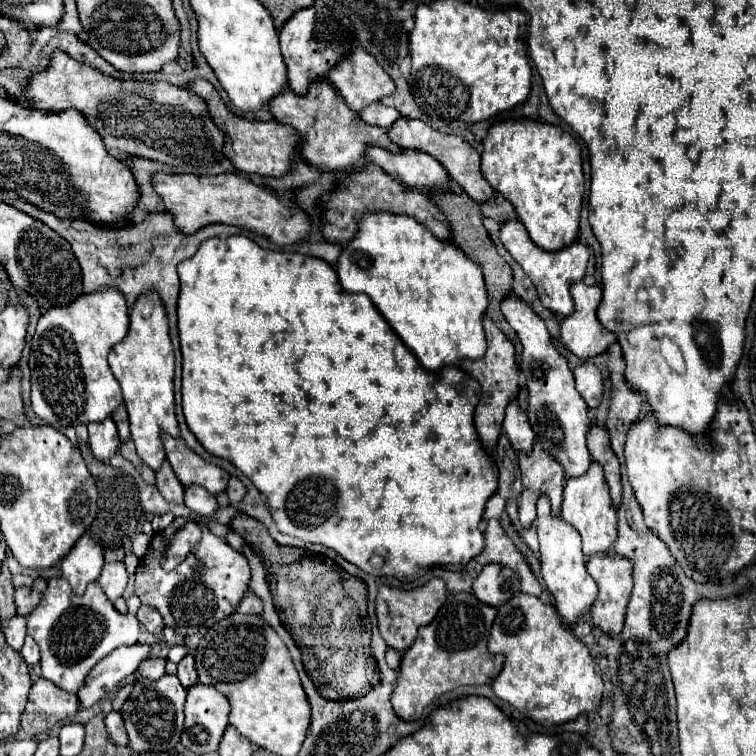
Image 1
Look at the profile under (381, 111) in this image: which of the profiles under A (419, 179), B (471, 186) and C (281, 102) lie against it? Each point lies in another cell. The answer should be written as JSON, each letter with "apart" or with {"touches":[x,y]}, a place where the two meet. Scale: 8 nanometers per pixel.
{"A":"apart","B":{"touches":[394,122]},"C":{"touches":[371,124]}}

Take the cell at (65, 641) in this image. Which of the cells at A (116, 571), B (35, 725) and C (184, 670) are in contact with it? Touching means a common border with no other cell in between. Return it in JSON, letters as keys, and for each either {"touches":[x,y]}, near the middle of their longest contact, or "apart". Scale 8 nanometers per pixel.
{"A":{"touches":[104,591]},"B":{"touches":[58,686]},"C":"apart"}

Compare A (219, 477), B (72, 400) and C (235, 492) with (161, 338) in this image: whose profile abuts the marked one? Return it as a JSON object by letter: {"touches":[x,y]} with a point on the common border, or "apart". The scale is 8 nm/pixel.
{"A":{"touches":[162,441]},"B":{"touches":[109,352]},"C":"apart"}

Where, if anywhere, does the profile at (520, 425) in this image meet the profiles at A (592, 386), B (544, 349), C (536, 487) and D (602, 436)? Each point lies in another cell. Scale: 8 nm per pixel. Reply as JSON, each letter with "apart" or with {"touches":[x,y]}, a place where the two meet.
{"A":"apart","B":{"touches":[530,425]},"C":{"touches":[528,452]},"D":"apart"}

